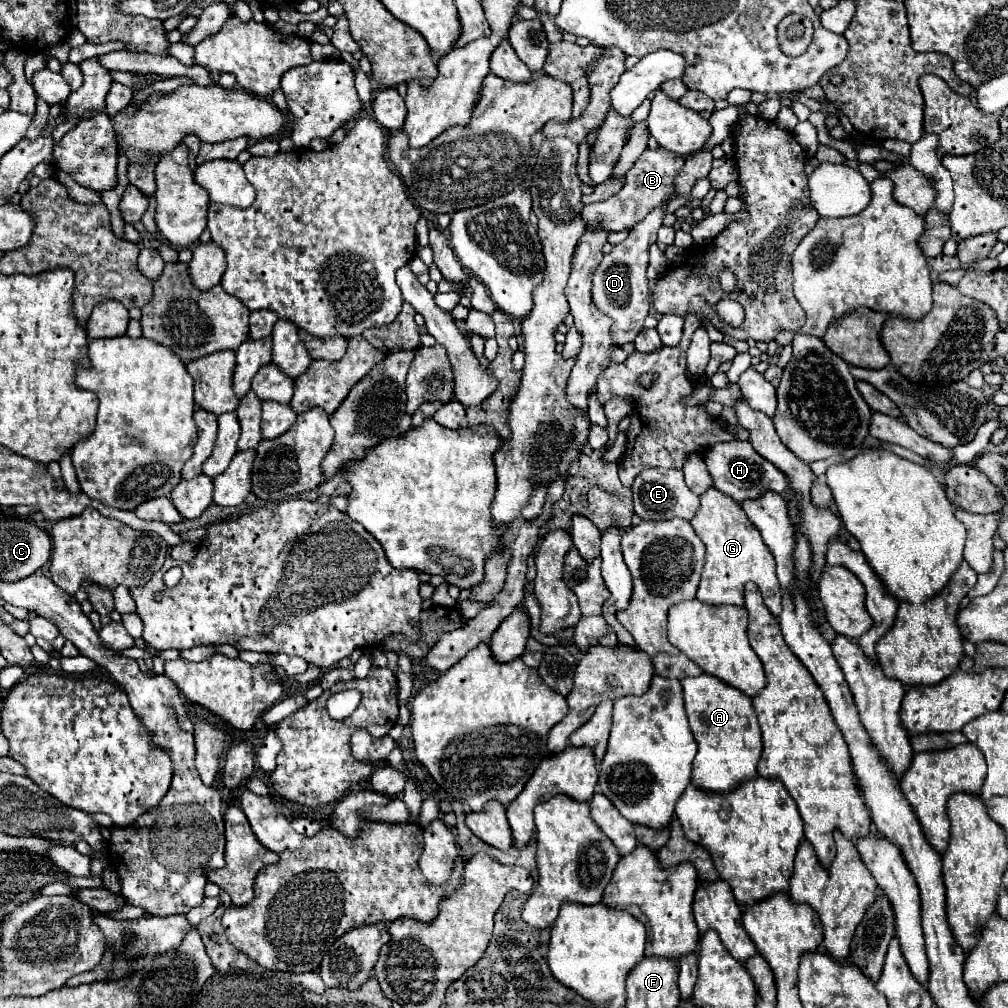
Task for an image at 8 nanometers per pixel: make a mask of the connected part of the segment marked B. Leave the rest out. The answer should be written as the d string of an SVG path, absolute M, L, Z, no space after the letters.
M664 148L644 150L640 154L640 158L636 160L636 164L628 170L624 188L604 202L594 202L594 204L584 206L582 218L586 220L586 224L590 228L596 226L596 228L604 228L608 232L618 232L618 230L626 230L626 228L630 230L634 224L644 220L644 216L652 208L666 204L666 200L674 194L674 178L682 166L684 166L684 158L678 154L672 154Z

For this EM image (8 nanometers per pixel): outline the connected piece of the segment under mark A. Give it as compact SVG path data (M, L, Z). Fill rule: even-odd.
M708 674L680 680L680 684L690 730L698 744L692 784L710 792L728 792L734 786L756 778L756 764L762 754L762 736L752 700L738 688L732 688L730 684L724 684L722 680L716 680L716 676Z

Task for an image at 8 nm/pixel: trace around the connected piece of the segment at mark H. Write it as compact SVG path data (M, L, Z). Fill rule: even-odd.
M730 440L730 442L712 444L704 452L704 462L714 480L714 488L728 494L736 502L744 502L748 498L758 498L766 490L774 490L774 492L782 494L788 488L788 480L784 480L784 474L774 464L768 464L768 460L764 460L752 448L752 444L748 440Z

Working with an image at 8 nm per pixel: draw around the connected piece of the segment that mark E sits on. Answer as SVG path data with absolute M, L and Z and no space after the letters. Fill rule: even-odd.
M646 468L644 472L640 472L640 476L636 476L632 484L632 492L634 492L634 512L642 520L668 520L674 516L690 520L700 506L698 496L684 482L682 470L676 470L676 468L672 470Z

